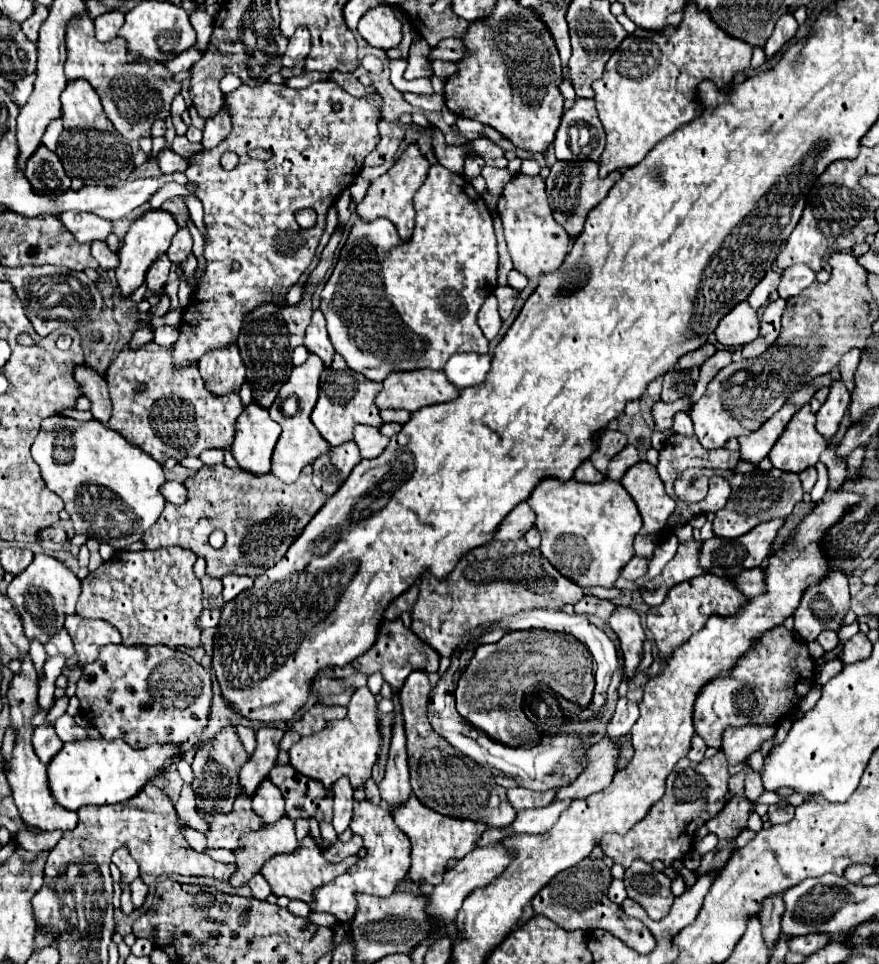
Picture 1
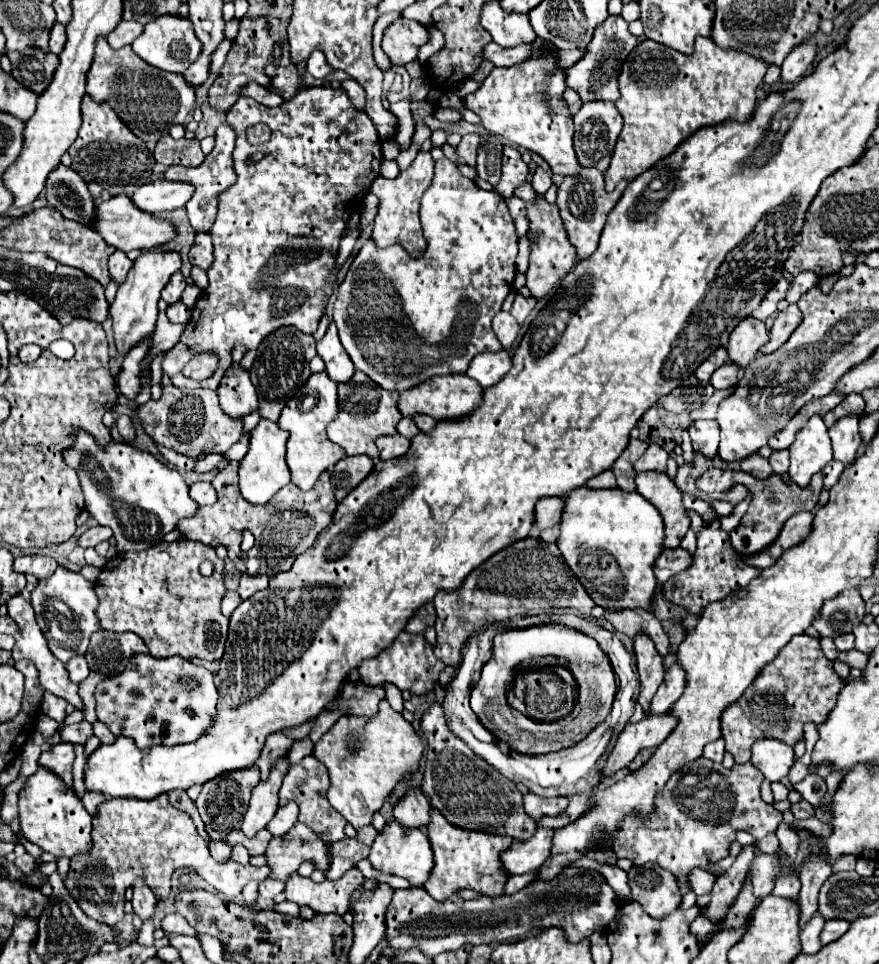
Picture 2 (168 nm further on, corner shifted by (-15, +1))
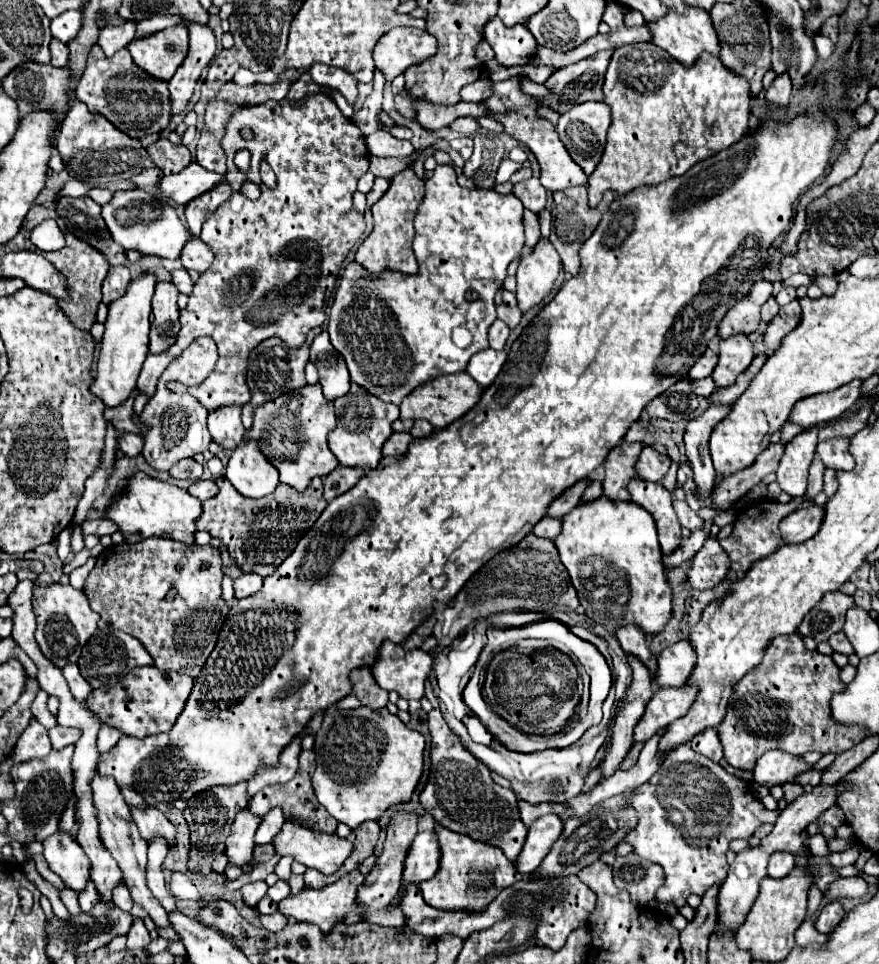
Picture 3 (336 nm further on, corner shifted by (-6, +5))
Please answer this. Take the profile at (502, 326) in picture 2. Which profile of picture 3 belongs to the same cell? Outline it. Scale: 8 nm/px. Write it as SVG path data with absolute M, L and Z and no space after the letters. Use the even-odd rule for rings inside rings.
M495 320L493 326L489 328L489 346L491 346L493 350L503 350L503 348L505 348L505 342L507 342L507 338L509 338L509 332L511 332L511 330L505 326L505 322Z

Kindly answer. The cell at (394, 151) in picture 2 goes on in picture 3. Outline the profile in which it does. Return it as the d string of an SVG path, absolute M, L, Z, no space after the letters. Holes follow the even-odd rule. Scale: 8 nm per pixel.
M481 78L481 80L465 86L463 92L461 92L461 96L463 96L465 102L483 102L483 100L487 100L491 94L493 94L493 92L491 92L491 80L489 80L489 78Z

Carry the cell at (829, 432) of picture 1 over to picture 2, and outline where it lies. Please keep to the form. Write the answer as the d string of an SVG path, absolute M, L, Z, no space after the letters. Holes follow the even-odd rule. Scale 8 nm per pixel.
M846 414L838 418L834 426L828 430L834 448L834 458L844 464L850 464L854 460L856 450L862 444L858 434L858 422L860 422L858 414Z

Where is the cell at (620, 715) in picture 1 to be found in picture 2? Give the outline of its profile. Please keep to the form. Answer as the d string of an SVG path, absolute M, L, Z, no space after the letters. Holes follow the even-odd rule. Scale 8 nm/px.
M672 664L672 668L664 676L664 682L660 684L660 688L654 694L650 708L646 712L650 716L660 716L660 714L668 712L668 708L680 698L682 690L684 690L684 670L680 668L680 664Z

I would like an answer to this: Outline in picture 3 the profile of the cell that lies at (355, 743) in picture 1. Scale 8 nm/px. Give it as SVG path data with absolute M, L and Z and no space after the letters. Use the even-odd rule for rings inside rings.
M333 706L315 734L315 796L337 822L355 830L367 820L377 820L389 806L411 800L423 774L423 750L423 734L407 728L387 708L339 710Z

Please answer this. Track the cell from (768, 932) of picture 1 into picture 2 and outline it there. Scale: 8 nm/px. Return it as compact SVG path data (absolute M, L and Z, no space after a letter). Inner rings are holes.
M780 876L780 880L776 880L776 886L772 890L774 896L786 900L796 900L798 892L800 892L800 880L796 876Z

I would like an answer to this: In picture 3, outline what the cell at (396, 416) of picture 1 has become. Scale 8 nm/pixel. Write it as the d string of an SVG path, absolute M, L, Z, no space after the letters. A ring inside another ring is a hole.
M417 420L415 424L413 424L413 428L411 428L411 436L413 438L425 438L425 436L429 436L433 432L433 426L427 422L427 420Z

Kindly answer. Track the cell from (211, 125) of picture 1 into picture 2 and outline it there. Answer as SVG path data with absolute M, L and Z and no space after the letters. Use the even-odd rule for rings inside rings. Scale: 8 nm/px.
M224 122L222 126L218 126L216 130L216 146L214 150L204 158L204 162L200 166L170 166L164 174L166 180L182 180L182 182L188 182L192 184L196 190L194 190L194 196L190 198L188 202L188 218L190 218L190 224L196 232L208 232L210 226L214 224L214 218L216 218L216 198L218 194L222 192L222 188L228 188L234 184L234 168L232 168L232 150L234 150L234 142L236 142L236 132L234 128Z

